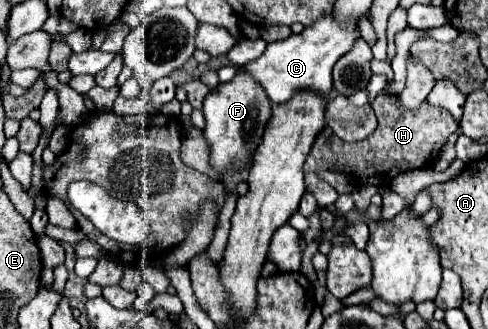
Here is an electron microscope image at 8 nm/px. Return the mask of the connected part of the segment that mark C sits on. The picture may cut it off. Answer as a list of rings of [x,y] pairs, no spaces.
[[[330,16],[320,18],[318,22],[314,22],[314,26],[304,28],[302,34],[290,34],[286,40],[278,40],[268,44],[268,48],[264,50],[264,54],[252,62],[248,62],[246,66],[242,66],[242,70],[246,74],[250,74],[268,94],[268,100],[272,104],[284,104],[288,102],[292,96],[296,96],[302,90],[310,90],[316,92],[320,96],[332,92],[332,66],[336,64],[336,60],[340,56],[344,56],[354,40],[358,38],[358,26],[354,24],[354,30],[350,30],[350,34],[342,34],[342,30],[338,30],[338,26],[330,26]]]

